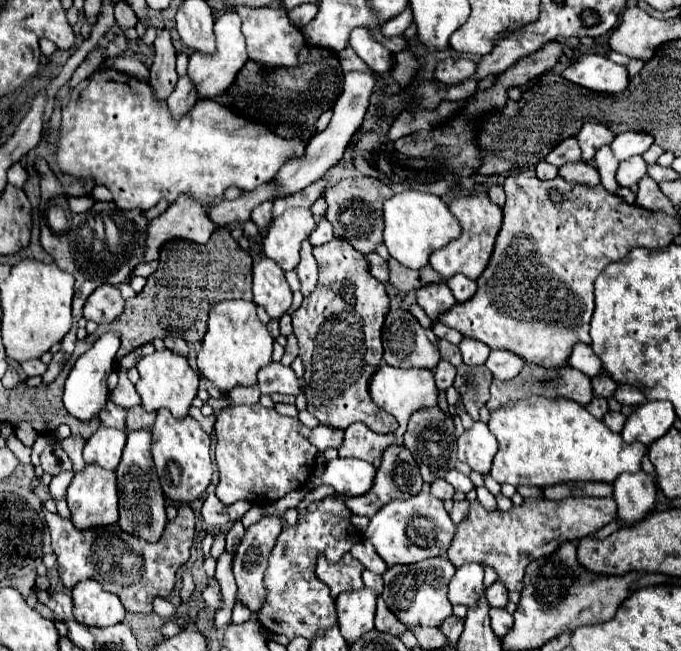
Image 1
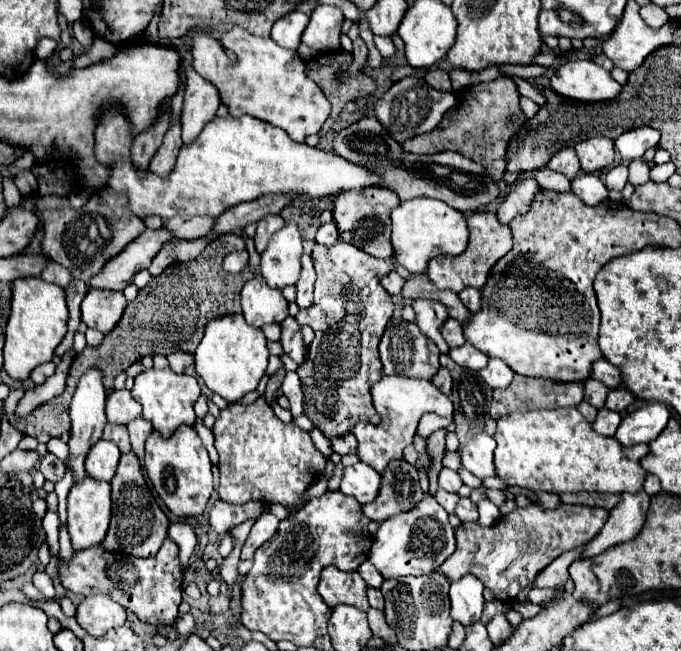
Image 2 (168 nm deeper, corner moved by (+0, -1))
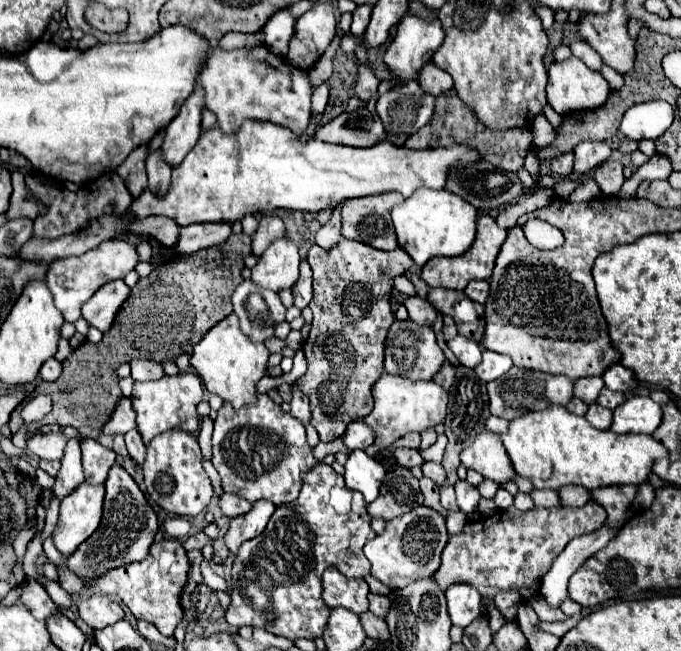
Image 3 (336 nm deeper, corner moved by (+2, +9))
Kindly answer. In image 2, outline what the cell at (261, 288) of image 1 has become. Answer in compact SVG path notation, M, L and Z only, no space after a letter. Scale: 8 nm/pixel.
M262 275L248 281L240 293L242 313L248 323L262 327L266 323L282 323L288 317L288 301L282 289L272 289L264 283Z

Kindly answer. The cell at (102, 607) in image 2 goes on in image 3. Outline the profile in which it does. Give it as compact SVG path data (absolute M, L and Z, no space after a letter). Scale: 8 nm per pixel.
M92 595L78 603L78 613L92 629L102 629L124 619L122 607L108 595Z

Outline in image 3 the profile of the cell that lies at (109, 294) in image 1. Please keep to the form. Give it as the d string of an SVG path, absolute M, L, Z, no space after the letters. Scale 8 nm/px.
M110 281L106 285L102 285L82 307L82 317L96 327L98 331L106 333L118 313L118 309L122 307L122 303L126 301L130 293L130 287L122 281Z

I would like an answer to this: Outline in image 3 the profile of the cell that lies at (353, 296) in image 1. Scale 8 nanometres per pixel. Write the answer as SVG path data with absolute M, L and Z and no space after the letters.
M340 239L340 243L330 251L314 245L308 253L308 263L314 273L314 299L310 301L314 321L312 321L310 335L302 345L302 351L308 361L308 371L296 381L296 387L304 395L308 395L312 407L312 425L318 431L320 441L328 443L332 439L342 437L348 423L364 419L374 405L372 385L384 373L384 341L394 321L394 313L390 309L392 283L394 277L410 271L414 261L404 249L380 251L360 241Z

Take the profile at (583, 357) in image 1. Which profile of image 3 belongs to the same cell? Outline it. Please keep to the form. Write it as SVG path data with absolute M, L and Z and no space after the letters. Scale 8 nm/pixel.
M620 363L612 365L612 367L602 375L602 379L604 379L604 383L606 383L606 387L608 387L610 391L626 393L626 391L632 391L632 389L638 387L638 381L634 379L632 371L626 369L626 367L622 367Z

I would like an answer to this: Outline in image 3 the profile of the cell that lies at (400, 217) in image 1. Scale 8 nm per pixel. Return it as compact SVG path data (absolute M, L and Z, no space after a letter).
M420 187L402 205L392 209L392 221L396 227L398 245L422 267L432 257L454 257L470 249L476 239L478 209L450 191L432 191Z

